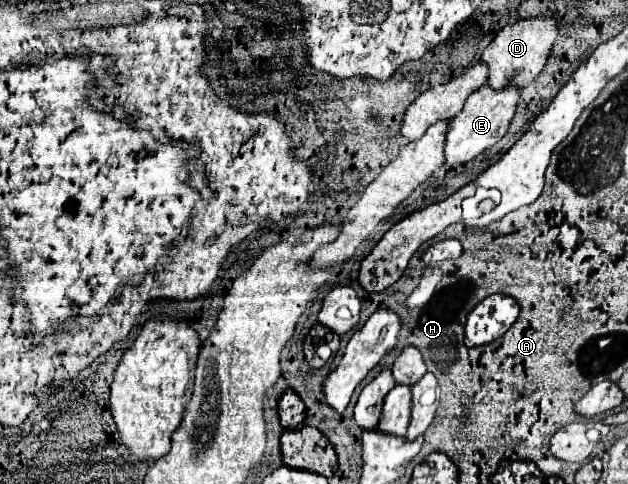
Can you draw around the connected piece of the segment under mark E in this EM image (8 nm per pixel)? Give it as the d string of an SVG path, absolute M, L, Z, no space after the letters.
M510 82L502 90L492 90L488 84L484 84L482 88L472 92L466 98L462 112L454 118L454 122L450 122L450 130L446 136L448 138L446 140L446 166L452 166L452 168L462 166L474 160L478 154L482 154L490 146L494 146L508 132L508 126L516 112L518 102L520 102L520 86L516 86L514 82Z

